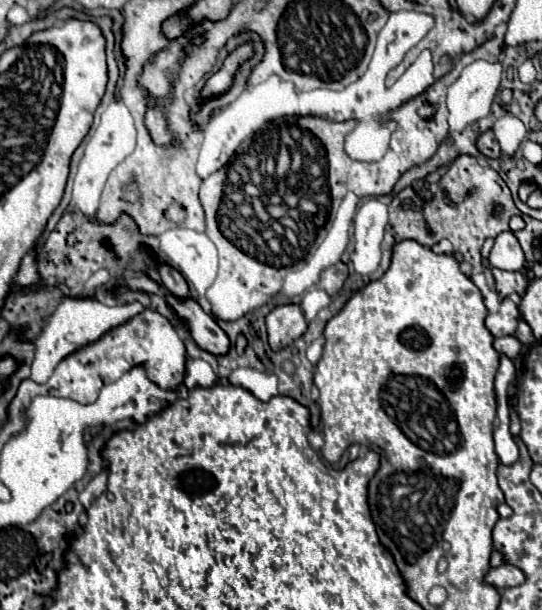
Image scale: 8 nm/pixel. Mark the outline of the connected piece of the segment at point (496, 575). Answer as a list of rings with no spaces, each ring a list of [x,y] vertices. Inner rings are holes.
[[[503,563],[501,567],[495,567],[495,569],[489,569],[489,573],[485,575],[485,583],[495,587],[495,589],[507,589],[507,587],[515,587],[515,585],[521,585],[525,581],[521,569],[509,565],[509,563]]]

